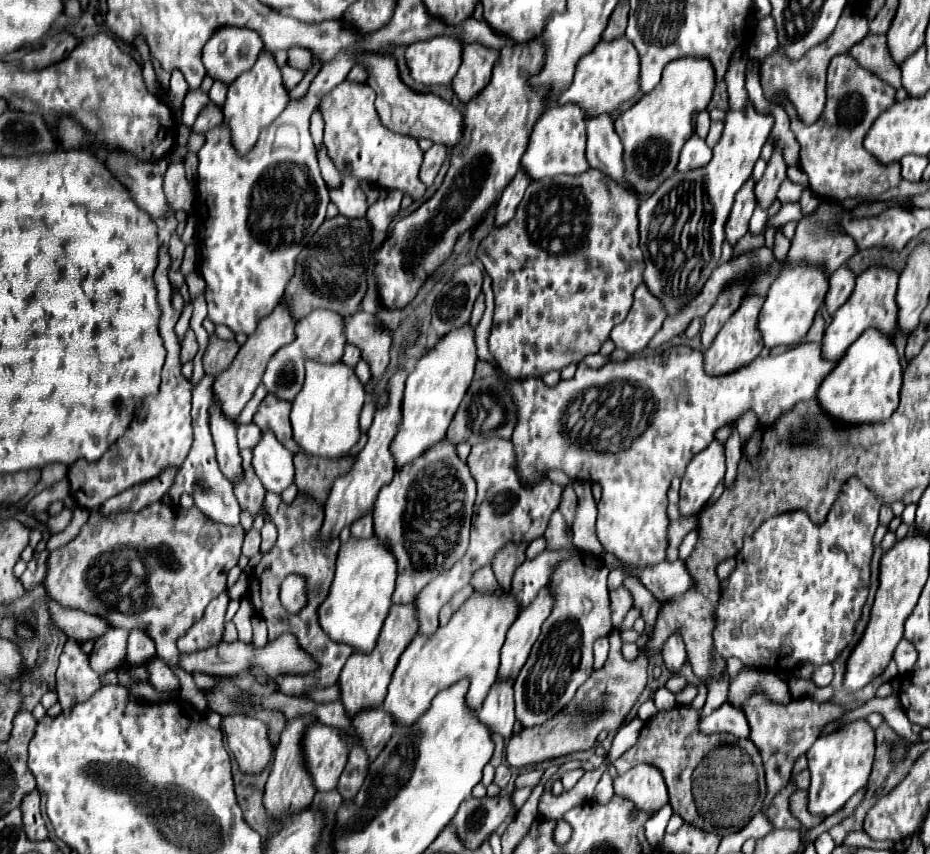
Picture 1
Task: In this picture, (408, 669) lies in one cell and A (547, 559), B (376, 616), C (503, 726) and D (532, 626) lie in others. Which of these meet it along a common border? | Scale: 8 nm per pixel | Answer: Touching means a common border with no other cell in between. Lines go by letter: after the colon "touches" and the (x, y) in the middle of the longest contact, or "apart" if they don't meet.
A: touches (515, 599)
B: apart
C: touches (485, 696)
D: touches (502, 645)

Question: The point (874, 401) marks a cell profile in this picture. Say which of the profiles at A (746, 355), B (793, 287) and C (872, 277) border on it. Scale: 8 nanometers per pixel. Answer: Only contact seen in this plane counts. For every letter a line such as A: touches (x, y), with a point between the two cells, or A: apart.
A: apart
B: apart
C: touches (861, 334)

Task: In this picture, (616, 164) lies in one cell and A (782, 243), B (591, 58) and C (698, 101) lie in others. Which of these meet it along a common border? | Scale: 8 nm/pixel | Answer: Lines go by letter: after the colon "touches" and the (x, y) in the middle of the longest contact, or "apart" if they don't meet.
A: apart
B: touches (597, 114)
C: touches (622, 154)

